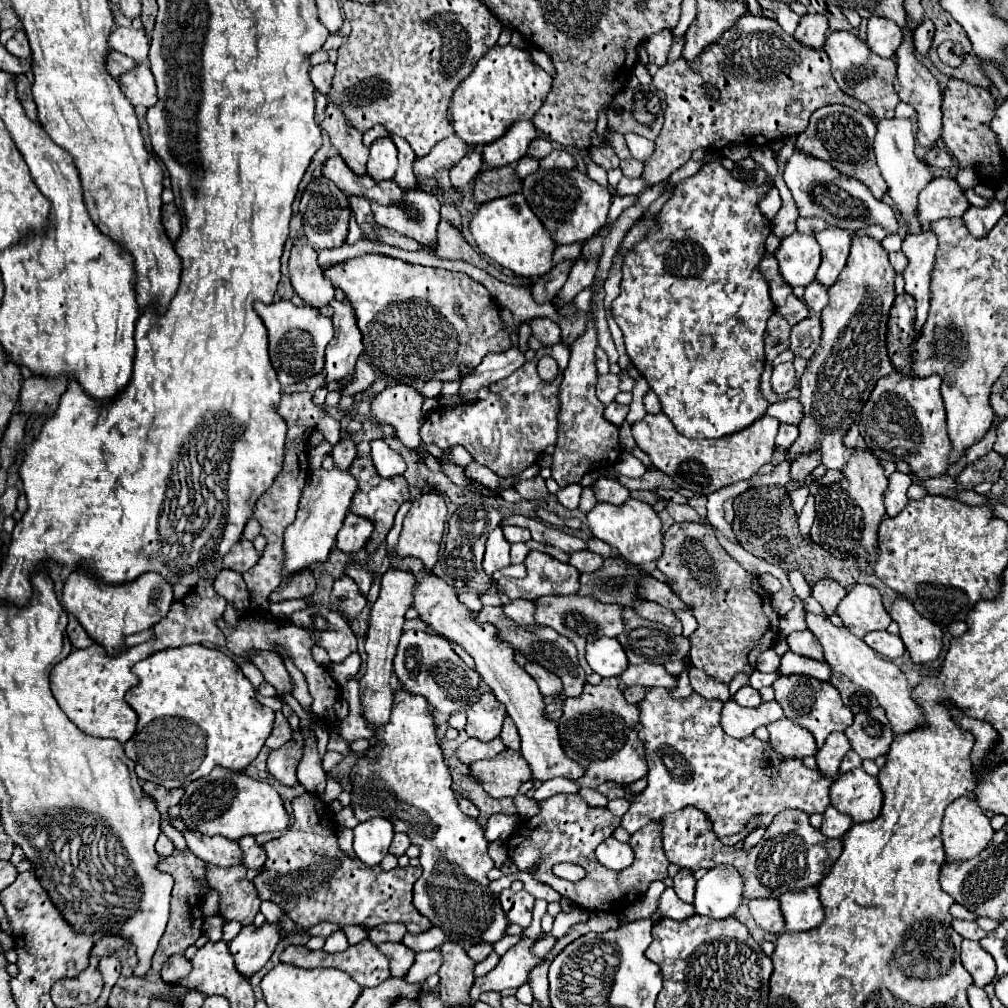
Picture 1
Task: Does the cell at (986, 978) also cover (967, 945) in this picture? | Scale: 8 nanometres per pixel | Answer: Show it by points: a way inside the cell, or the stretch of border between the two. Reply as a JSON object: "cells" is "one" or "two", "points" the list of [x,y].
{"cells":"one","points":[[986,970]]}

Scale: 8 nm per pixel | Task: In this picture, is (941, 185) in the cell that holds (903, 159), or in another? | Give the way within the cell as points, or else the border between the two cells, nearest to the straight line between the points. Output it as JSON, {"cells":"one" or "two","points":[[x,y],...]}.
{"cells":"two","points":[[923,231],[921,219],[919,219],[918,198],[921,194],[921,191],[935,178],[936,174]]}

